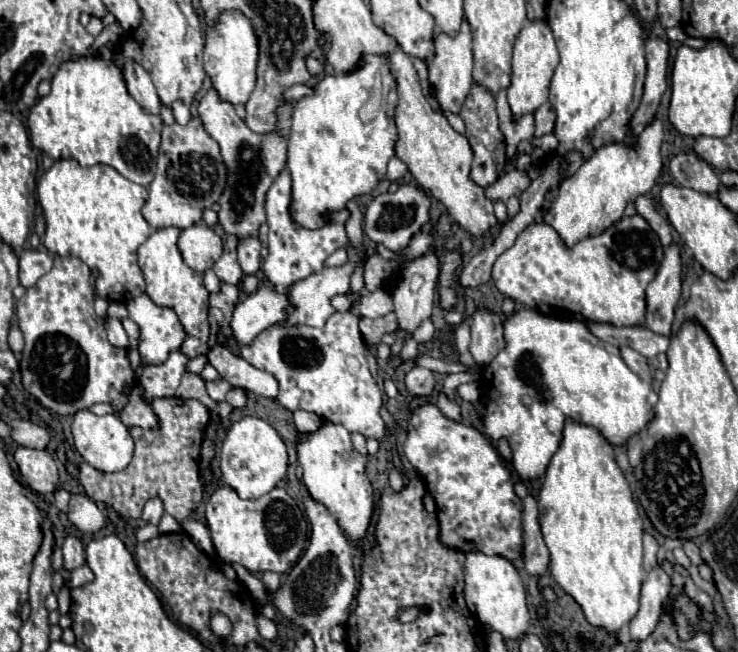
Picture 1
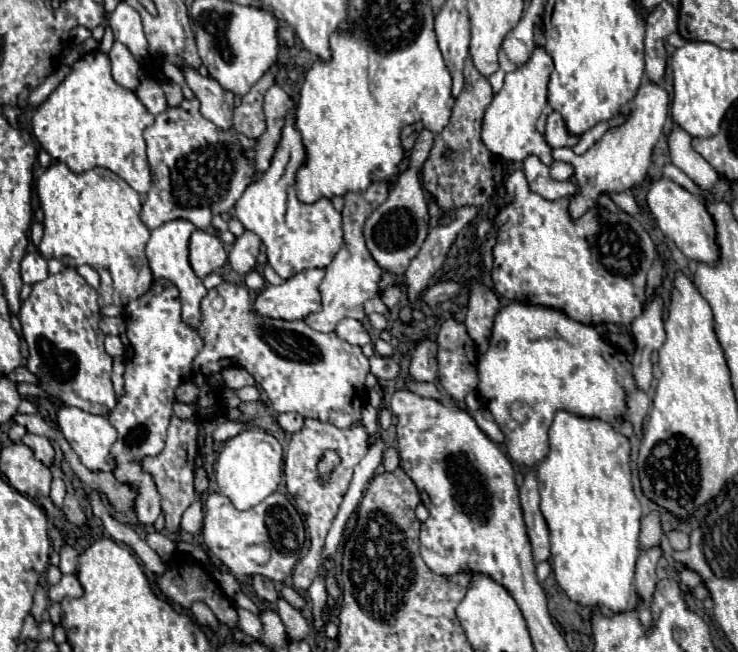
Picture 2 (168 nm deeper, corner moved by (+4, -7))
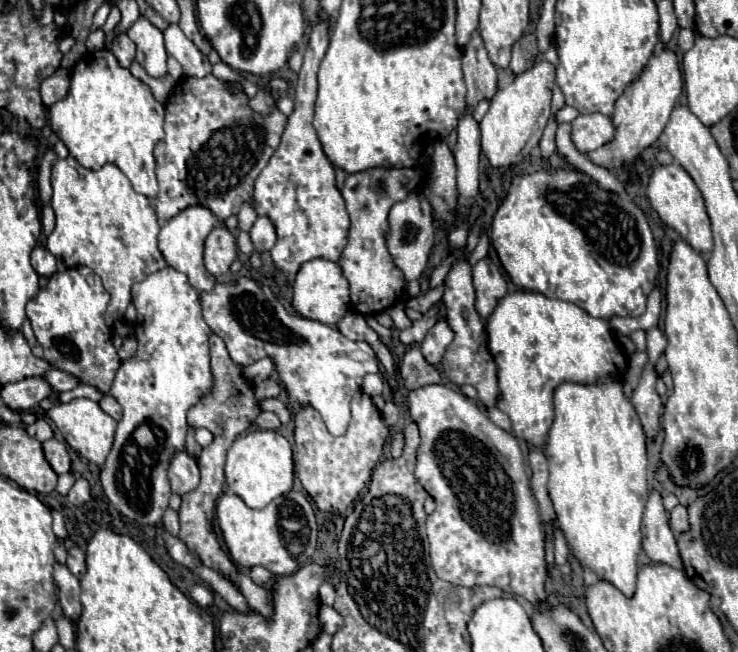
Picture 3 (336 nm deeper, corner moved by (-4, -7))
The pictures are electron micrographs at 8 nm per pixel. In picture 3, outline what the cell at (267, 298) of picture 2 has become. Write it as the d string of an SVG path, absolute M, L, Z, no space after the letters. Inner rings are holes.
M313 258L301 266L293 280L293 308L311 320L319 320L323 324L335 326L351 308L349 304L349 282L341 272L339 262L325 260L325 258Z

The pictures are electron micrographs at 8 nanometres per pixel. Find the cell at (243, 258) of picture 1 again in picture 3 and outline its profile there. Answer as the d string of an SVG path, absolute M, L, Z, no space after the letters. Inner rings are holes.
M259 216L259 218L255 220L255 224L253 224L253 228L251 228L249 234L251 234L253 246L255 246L255 252L253 252L253 256L251 256L251 266L253 266L255 270L259 270L259 266L261 266L259 254L271 250L271 248L275 246L275 242L277 242L275 226L273 226L273 222L271 222L267 216Z

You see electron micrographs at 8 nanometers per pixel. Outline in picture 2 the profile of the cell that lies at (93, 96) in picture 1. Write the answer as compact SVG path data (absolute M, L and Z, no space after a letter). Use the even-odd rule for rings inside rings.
M99 50L73 64L73 72L35 110L31 120L35 138L53 160L67 164L73 172L85 172L95 166L109 168L139 194L151 188L143 130L153 122L155 116L141 100L113 80L109 58Z

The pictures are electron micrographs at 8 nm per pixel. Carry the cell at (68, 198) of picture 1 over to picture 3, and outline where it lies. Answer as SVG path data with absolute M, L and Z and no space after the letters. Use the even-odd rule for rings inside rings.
M67 156L63 160L59 158L53 168L65 168L65 174L55 172L51 176L51 184L55 188L55 198L51 200L51 206L55 210L55 230L49 234L46 248L67 266L95 264L97 258L101 260L103 268L99 270L99 274L105 288L111 290L105 322L113 326L117 320L125 318L125 310L131 302L131 284L140 282L147 274L159 270L159 224L155 210L151 208L149 198L133 190L129 178L115 164L105 164L95 172L83 168L73 156ZM91 242L95 246L87 248ZM117 252L119 258L107 256ZM103 256L107 256L107 260ZM107 278L111 278L111 282L107 282Z

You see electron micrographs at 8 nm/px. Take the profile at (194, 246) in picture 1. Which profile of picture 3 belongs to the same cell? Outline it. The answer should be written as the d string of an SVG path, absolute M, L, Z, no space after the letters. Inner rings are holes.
M217 226L205 240L205 268L213 276L229 272L229 266L237 258L237 242L225 226Z

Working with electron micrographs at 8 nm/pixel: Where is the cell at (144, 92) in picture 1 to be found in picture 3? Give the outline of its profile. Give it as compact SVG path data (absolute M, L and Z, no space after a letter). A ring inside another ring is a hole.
M123 32L123 34L117 34L111 42L111 52L115 54L115 58L119 60L119 64L123 68L129 68L133 58L135 58L135 44L131 42L131 38Z

